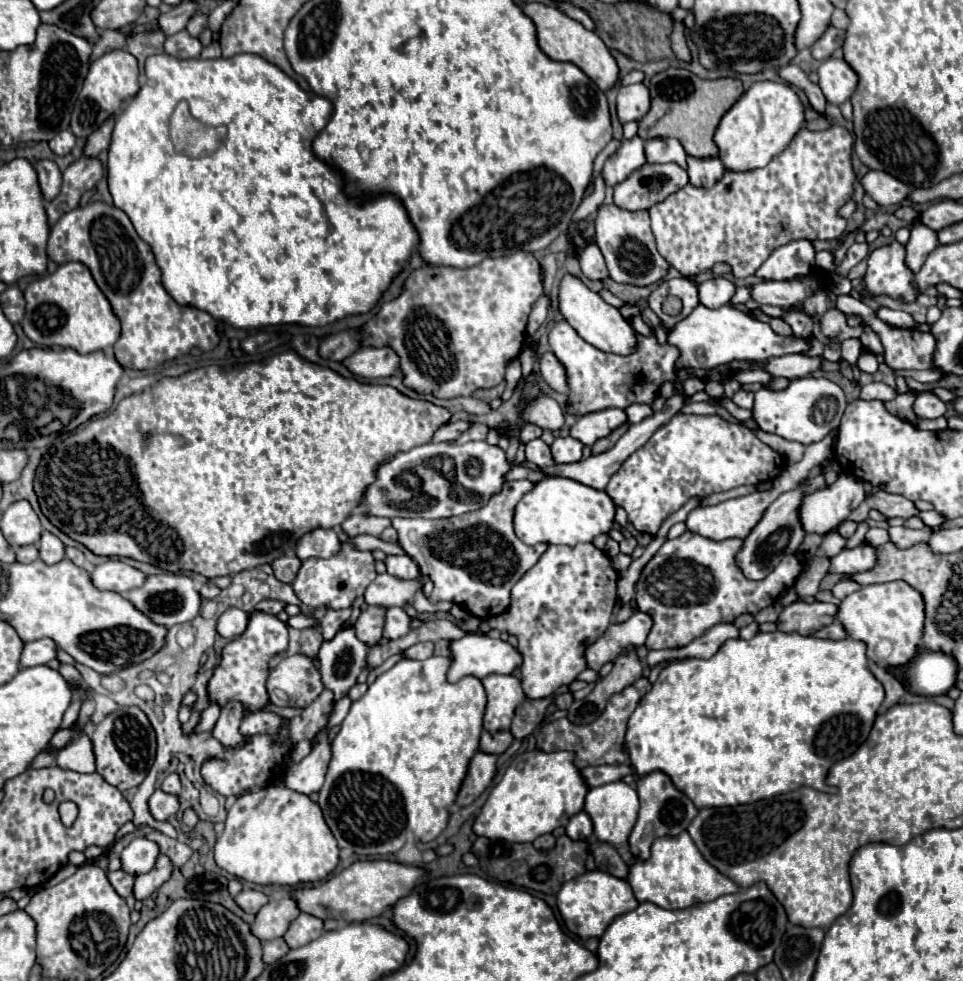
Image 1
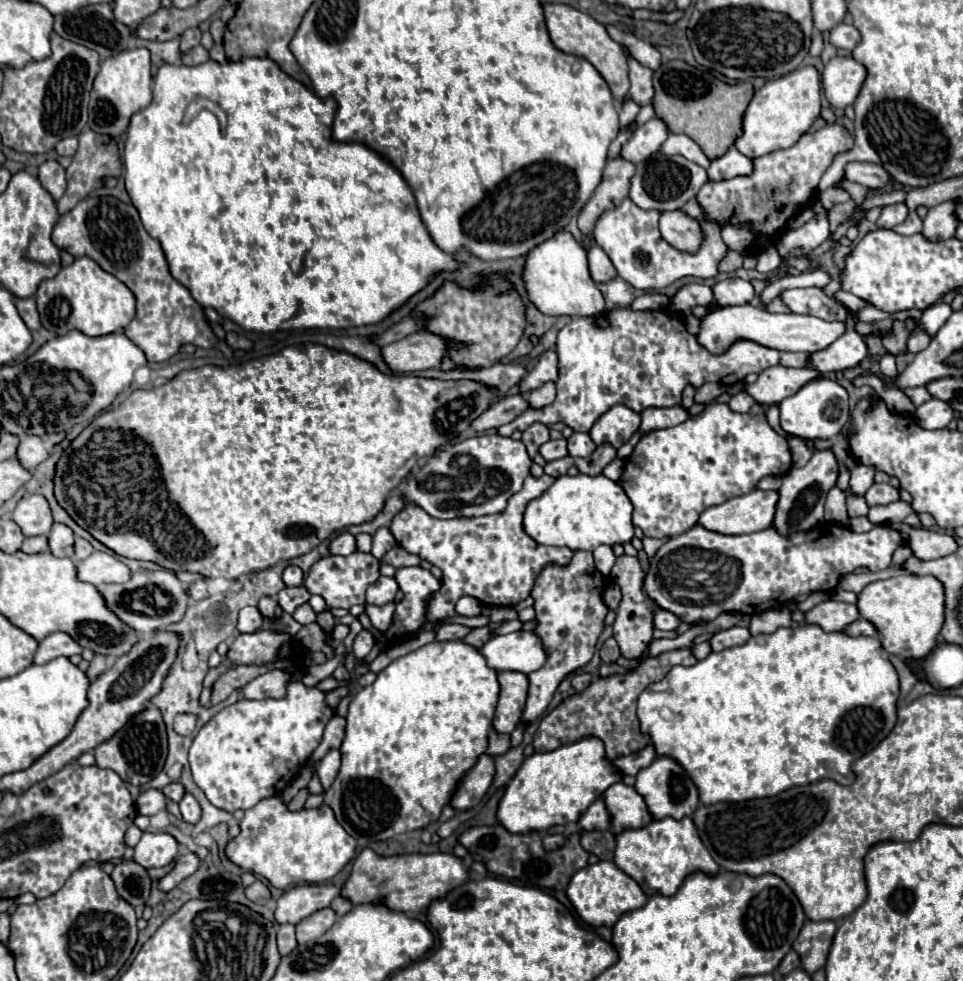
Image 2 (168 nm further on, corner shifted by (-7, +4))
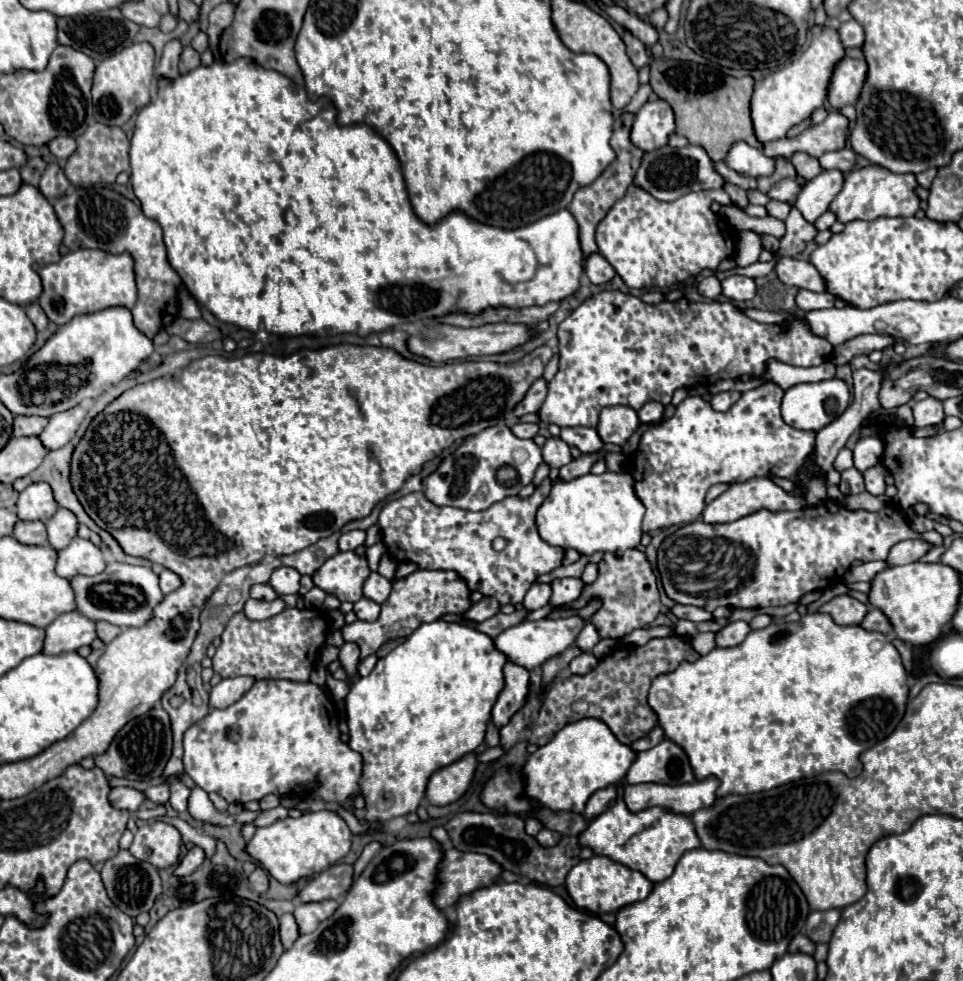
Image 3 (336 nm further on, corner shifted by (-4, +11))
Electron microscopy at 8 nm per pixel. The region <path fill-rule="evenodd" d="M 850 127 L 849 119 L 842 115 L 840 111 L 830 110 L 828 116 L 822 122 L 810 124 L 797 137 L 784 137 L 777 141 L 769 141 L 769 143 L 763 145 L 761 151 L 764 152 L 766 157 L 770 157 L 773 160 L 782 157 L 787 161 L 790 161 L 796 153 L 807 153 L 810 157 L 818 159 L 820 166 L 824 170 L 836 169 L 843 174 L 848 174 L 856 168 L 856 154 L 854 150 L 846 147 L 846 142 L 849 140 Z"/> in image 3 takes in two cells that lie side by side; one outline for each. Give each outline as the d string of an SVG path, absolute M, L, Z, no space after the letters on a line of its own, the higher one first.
M830 110L822 122L810 124L797 137L784 137L777 141L769 141L763 145L761 151L773 160L782 157L790 161L796 153L807 153L810 157L819 160L824 153L846 147L850 127L849 119L840 111Z
M844 147L838 151L824 153L819 162L824 170L836 169L848 174L856 168L856 154L851 148Z

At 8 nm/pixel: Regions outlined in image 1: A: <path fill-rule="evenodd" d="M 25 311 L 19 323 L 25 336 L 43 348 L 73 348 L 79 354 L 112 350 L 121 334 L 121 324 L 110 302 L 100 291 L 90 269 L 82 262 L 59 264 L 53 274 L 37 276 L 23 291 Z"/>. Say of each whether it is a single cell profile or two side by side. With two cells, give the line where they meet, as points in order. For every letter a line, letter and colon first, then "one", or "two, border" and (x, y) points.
A: one

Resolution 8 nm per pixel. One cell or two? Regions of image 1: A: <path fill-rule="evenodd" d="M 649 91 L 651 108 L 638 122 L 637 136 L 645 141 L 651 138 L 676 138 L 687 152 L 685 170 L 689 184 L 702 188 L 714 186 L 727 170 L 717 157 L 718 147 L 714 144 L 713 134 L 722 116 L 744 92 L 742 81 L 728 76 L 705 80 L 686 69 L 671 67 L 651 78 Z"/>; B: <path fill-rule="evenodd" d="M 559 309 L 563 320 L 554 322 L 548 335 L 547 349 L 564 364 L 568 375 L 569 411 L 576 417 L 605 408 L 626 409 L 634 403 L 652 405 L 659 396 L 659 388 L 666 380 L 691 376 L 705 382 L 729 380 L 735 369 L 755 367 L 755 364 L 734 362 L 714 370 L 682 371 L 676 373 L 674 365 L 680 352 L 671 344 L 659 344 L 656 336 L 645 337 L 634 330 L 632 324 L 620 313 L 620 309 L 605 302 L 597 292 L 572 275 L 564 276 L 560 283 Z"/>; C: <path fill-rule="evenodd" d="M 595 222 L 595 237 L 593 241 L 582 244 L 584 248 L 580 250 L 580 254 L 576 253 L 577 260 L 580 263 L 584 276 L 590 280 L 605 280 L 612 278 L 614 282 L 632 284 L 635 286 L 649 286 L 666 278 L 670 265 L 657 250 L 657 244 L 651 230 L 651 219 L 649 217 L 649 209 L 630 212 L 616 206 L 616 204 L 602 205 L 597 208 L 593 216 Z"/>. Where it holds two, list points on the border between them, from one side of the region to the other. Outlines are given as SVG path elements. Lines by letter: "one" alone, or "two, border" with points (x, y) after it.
A: two, border (687, 155), (702, 157), (716, 157)
B: two, border (565, 318), (590, 344), (618, 355), (628, 355), (635, 350), (638, 333)
C: two, border (595, 240), (603, 256), (609, 277)

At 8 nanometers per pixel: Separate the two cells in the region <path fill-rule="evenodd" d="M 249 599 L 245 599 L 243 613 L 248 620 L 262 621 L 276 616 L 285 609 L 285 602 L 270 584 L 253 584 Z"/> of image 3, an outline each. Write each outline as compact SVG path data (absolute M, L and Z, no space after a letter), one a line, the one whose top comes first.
M253 584L249 594L249 597L252 599L268 601L276 600L280 597L270 584Z
M247 598L243 607L243 613L248 620L262 621L284 611L285 602L280 598L271 601Z

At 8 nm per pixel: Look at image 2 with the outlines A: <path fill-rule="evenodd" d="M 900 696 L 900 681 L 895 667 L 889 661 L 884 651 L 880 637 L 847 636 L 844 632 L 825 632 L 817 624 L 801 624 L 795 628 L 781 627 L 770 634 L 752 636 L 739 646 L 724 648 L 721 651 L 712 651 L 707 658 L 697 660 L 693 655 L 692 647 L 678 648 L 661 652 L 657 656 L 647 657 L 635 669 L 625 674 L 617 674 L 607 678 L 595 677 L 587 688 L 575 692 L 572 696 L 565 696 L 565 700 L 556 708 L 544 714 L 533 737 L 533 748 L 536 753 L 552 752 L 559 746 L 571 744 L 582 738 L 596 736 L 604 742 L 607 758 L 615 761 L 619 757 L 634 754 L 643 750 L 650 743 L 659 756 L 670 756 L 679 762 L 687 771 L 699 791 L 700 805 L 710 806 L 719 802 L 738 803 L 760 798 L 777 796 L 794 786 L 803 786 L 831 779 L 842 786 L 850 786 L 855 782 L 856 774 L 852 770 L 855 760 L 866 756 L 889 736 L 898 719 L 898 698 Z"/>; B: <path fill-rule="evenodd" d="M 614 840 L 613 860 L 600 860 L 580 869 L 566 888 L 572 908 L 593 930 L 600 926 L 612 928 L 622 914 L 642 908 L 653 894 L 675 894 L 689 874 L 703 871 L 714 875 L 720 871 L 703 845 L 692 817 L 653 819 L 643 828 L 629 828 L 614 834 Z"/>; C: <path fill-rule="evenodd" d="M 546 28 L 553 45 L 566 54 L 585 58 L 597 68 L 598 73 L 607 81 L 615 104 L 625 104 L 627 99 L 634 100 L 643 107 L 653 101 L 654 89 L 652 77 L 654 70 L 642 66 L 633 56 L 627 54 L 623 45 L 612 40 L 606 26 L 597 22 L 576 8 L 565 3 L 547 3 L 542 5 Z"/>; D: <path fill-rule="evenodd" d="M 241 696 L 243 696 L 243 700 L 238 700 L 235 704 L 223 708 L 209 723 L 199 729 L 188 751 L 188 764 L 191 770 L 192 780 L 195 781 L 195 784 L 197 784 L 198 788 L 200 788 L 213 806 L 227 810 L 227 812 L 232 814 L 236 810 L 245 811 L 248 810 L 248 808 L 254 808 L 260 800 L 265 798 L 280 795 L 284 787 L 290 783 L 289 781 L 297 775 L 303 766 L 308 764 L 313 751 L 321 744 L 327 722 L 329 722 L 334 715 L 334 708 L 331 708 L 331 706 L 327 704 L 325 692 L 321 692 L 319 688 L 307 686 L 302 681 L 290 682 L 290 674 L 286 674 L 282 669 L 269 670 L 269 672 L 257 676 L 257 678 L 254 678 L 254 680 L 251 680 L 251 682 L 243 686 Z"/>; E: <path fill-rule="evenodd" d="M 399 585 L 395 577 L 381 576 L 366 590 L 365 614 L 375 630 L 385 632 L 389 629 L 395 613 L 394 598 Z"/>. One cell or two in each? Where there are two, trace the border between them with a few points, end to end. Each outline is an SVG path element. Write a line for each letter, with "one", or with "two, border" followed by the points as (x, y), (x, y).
A: two, border (698, 661), (687, 666), (675, 665), (638, 695), (635, 715), (650, 742)
B: two, border (612, 861), (631, 878), (648, 897)
C: two, border (628, 54), (628, 76), (629, 98)
D: two, border (290, 682), (286, 686), (285, 694), (282, 697), (244, 699)
E: two, border (393, 602), (390, 601), (382, 605), (365, 603)

